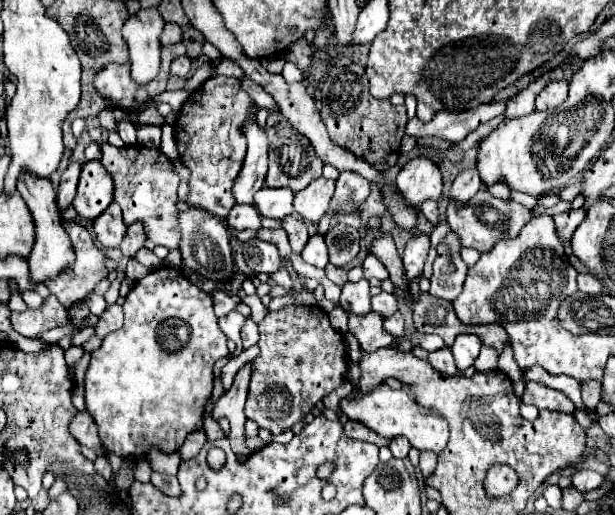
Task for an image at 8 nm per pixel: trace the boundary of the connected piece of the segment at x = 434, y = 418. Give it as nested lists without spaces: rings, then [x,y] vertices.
[[[382,383],[370,395],[360,395],[356,401],[344,399],[340,403],[340,407],[350,419],[364,423],[366,427],[370,427],[372,431],[376,431],[382,437],[388,437],[388,439],[406,437],[410,441],[410,445],[416,447],[418,451],[442,453],[446,449],[448,423],[444,421],[444,417],[440,417],[440,413],[434,413],[434,409],[428,409],[428,407],[422,407],[420,403],[416,403],[402,389],[390,389],[386,383]]]

